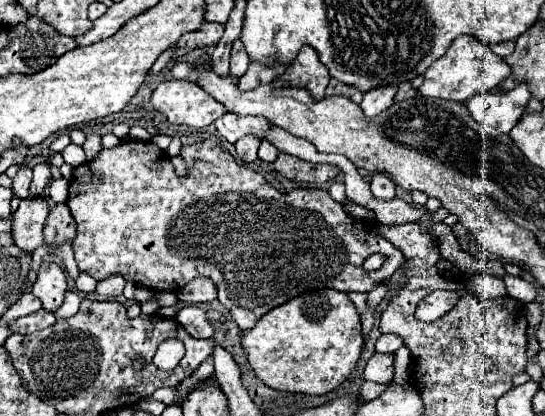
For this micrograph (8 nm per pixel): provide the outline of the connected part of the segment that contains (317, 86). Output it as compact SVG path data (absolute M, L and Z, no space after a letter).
M305 46L301 48L301 52L297 54L293 66L289 66L285 70L285 74L279 78L279 84L275 84L275 88L285 88L285 86L293 86L293 88L305 88L311 92L313 100L323 100L325 98L325 88L329 84L329 72L319 64L319 56L313 48Z

